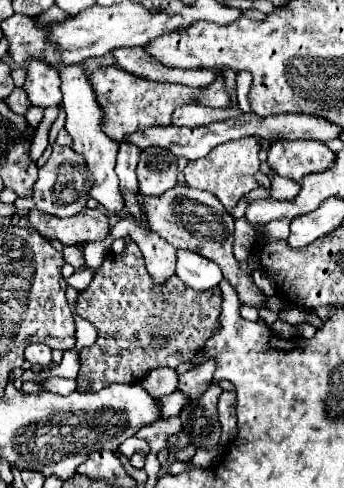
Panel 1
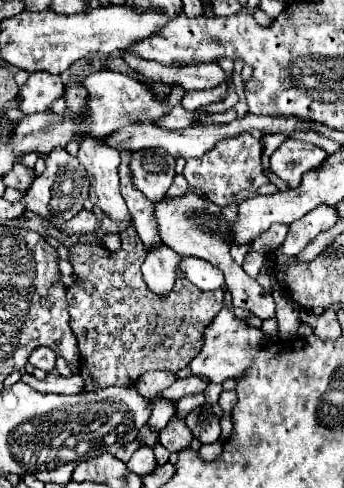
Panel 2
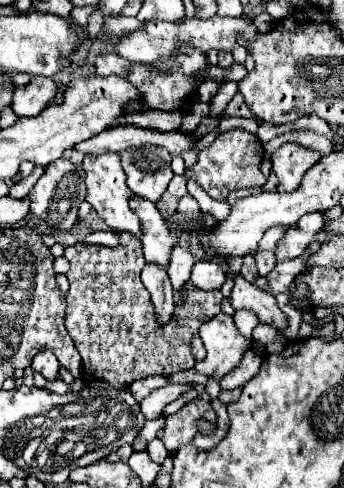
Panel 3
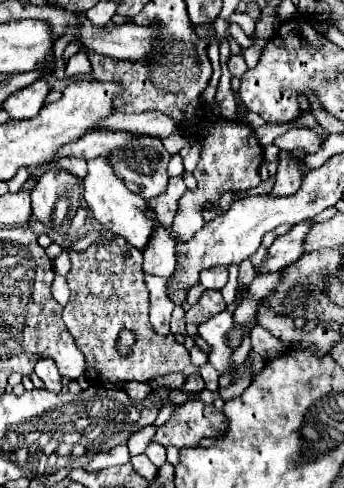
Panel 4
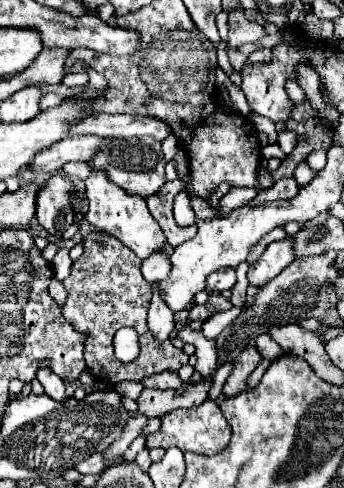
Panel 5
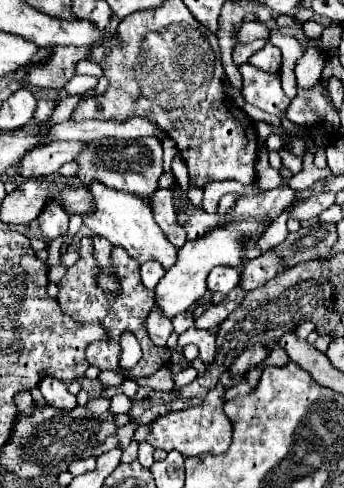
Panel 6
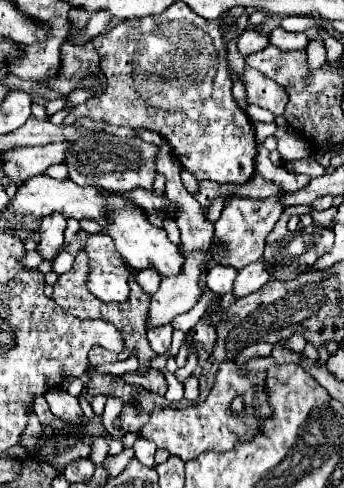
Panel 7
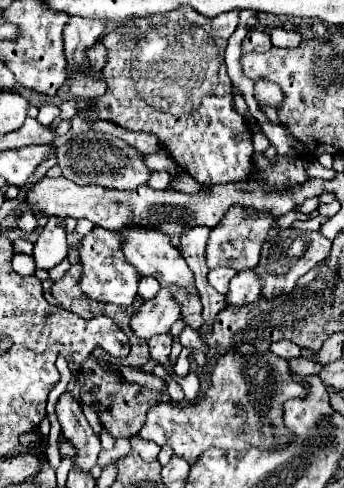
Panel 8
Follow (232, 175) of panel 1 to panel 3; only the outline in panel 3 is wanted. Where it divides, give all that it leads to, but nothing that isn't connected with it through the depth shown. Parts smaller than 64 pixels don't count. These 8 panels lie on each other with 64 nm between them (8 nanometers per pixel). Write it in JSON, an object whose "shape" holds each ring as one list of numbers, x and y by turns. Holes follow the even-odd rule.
{"shape":[[228,130,216,136,216,140,198,154,198,162,192,168,186,168,186,178,198,182,210,198,228,200,228,194,236,188,260,188,266,184,266,176,260,172,260,162,264,148,256,136,248,130]]}

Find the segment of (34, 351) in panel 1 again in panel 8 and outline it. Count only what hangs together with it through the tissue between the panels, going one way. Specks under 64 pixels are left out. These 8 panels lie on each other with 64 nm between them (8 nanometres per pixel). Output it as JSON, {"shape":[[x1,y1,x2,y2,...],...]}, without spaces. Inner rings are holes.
{"shape":[[64,392,58,398,56,418,62,426,64,436,78,448,78,456,74,458,74,462,86,472,92,470,102,446,100,446,100,440,96,438,92,426,88,424,86,416,82,414,80,404,76,404,76,400,72,398,70,392]]}

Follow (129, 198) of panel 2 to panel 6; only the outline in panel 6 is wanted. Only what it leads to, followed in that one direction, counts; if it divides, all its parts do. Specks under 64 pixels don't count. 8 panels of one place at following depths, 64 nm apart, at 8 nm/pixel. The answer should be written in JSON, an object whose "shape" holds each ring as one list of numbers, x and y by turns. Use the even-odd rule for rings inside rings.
{"shape":[[150,260,148,264,140,266,140,274,142,274,142,282,146,288,152,288,162,280,166,268,160,268,160,264,156,264,156,260]]}

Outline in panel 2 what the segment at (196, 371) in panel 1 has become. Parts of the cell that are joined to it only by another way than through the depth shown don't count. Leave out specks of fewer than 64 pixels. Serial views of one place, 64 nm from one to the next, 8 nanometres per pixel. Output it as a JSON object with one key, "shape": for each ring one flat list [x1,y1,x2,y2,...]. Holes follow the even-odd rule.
{"shape":[[188,376,188,378,180,378,176,380,168,390,164,390,160,396,168,398,168,400,180,400,182,396,194,396,204,392,204,388,210,384,210,380,204,380,204,376]]}

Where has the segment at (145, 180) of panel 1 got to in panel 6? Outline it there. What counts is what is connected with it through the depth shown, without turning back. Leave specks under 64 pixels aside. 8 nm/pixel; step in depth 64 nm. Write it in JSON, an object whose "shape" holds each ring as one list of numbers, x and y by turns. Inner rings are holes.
{"shape":[[156,136,124,140,124,138,104,138,86,144,76,160,80,164,78,178,84,184,98,180,110,188,120,188,138,196,152,196,158,190,158,180,162,176,162,144]]}

